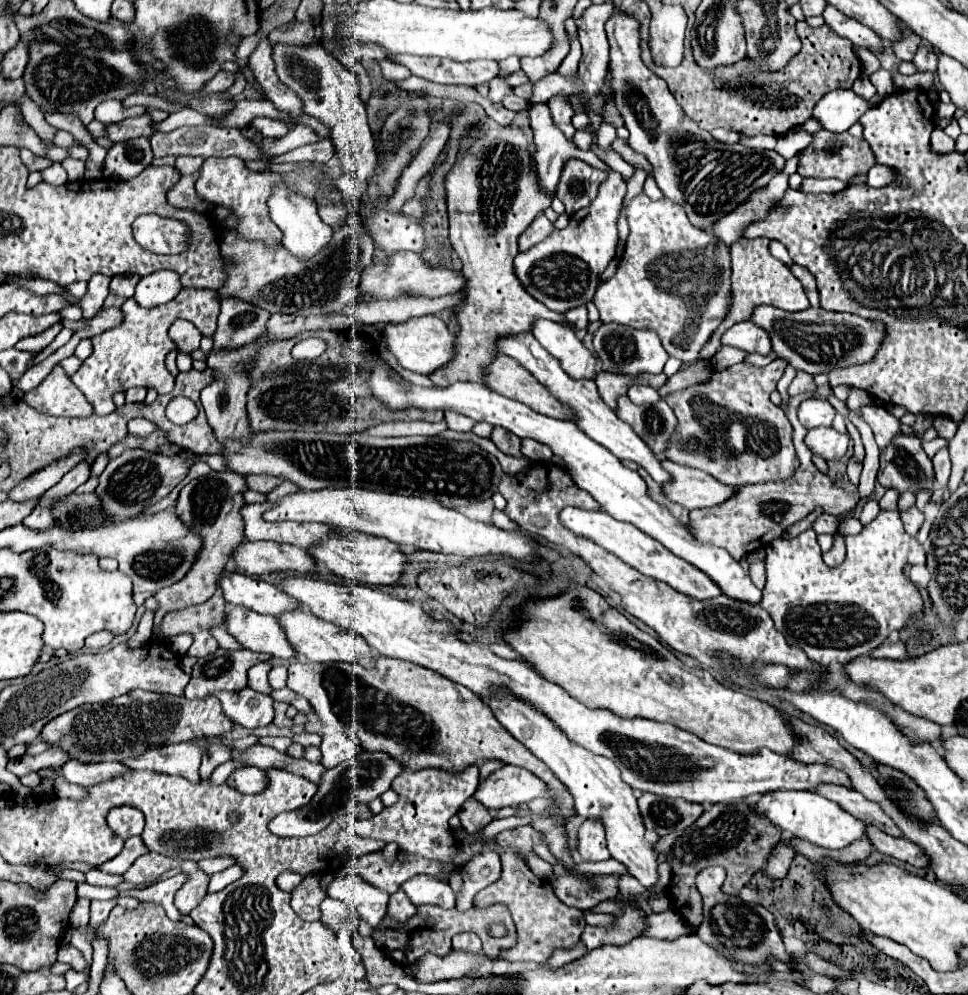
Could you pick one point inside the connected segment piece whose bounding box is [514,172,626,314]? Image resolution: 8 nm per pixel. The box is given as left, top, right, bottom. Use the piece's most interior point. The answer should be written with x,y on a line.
553,271

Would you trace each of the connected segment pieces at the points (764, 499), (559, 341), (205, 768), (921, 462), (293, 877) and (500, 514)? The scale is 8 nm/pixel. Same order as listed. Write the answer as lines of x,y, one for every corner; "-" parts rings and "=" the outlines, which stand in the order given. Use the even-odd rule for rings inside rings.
814,392
798,394
798,396
790,398
788,406
786,406
786,416
788,416
788,420
792,424
792,430
794,430
792,432
794,448
796,448
796,454
800,458
800,466
794,472
794,476
790,476
786,480
778,480
778,482
742,486
738,490
738,496
734,496
734,500
726,500
726,504
718,504
718,508
692,510
690,512
690,528
694,528
694,532
698,532
698,540
710,540
712,544
718,544
718,546
726,548
734,556
734,560
740,560
746,554
750,554
758,548
764,548
764,544
762,544
764,536
766,536
766,546
772,540
782,538
788,526
806,518
816,506
822,506
826,514
838,516
842,512
848,512
858,502
856,492
846,492
830,476
822,474
812,464
810,448
806,448
806,444
804,444
804,438
806,438
808,430
796,418
798,404
806,398
812,398
812,396
814,396
=
536,320
532,328
534,338
560,362
562,370
574,380
596,378
596,358
574,336
574,330
566,324
554,324
550,320
=
220,737
212,738
208,750
206,750
204,756
202,756
200,776
202,776
202,778
208,778
208,776
212,774
212,770
214,770
216,766
224,764
226,760
230,760
230,746
224,744
=
898,434
884,450
880,450
880,470
876,480
884,488
896,488
900,494
910,490
928,490
934,482
932,460
926,456
916,436
=
284,870
284,872
276,878
276,884
278,884
278,888
290,893
300,884
302,878
303,876
296,874
296,872
292,872
292,870
=
494,510
492,514
492,522
495,526
507,531
518,530
518,525
510,520
502,510

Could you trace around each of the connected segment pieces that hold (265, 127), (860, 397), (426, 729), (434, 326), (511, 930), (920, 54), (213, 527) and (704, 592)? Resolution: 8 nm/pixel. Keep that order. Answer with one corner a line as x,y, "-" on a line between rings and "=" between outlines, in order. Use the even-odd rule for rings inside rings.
254,118
250,124
258,132
262,132
262,136
284,136
290,130
288,124
284,124
280,120
272,120
272,118
=
850,388
850,394
848,394
848,400
846,400
846,404
860,416
860,412
858,412
858,406
862,406
862,404
868,404
868,402
872,402
872,396
866,392
866,390
860,390
860,388
=
384,656
378,658
378,668
372,670
362,670
354,664
294,662
288,666
286,686
310,702
322,724
342,726
348,734
360,740
366,752
384,752
398,760
404,770
416,772
438,768
444,772
462,772
480,760
500,760
502,764
514,764
536,774
546,782
546,798
556,810
536,816
532,826
540,832
542,842
554,858
568,866
564,856
572,856
572,844
564,826
576,812
574,798
550,768
546,768
546,764
532,752
526,752
526,748
498,724
490,706
468,688
450,684
444,676
418,668
416,664
=
422,316
422,318
412,318
404,324
390,324
384,330
384,340
388,342
388,348
396,356
396,360
404,368
418,374
432,374
438,368
444,368
454,358
454,348
456,348
454,332
436,316
=
494,904
490,908
470,908
466,912
458,912
456,908
452,910
444,910
438,906
418,906
418,912
414,914
414,918
410,918
408,922
396,922
390,916
384,916
382,922
374,928
372,938
374,944
386,952
392,960
396,960
400,966
410,966
414,964
414,960
418,960
424,954
436,954
436,956
446,956
452,950
452,936
460,934
460,932
482,932
480,938
484,942
484,954
488,958
498,958
500,950
508,950
512,946
516,946
516,926
514,920
510,916
510,910
504,904
-
492,922
502,922
508,928
508,934
500,940
490,938
488,928
=
920,46
912,62
918,66
920,72
936,72
938,56
936,56
936,52
932,52
930,46
=
212,470
208,476
202,476
198,480
190,480
182,488
178,504
176,504
176,512
192,532
198,532
204,538
204,548
186,578
156,592
154,598
160,602
160,608
154,616
154,626
158,626
162,622
162,616
166,612
194,606
194,604
202,604
214,594
216,580
222,574
222,570
226,568
230,554
244,540
244,520
240,516
240,510
246,504
244,502
246,490
248,490
246,478
242,474
232,472
232,470
222,470
222,472
=
564,508
560,512
560,520
574,534
594,540
596,544
600,544
602,548
606,548
608,552
618,556
622,562
636,568
640,574
650,576
660,582
666,582
668,586
672,586
674,590
678,590
680,594
688,596
688,598
710,600
720,594
718,588
714,588
714,584
710,584
710,580
706,580
706,576
702,576
702,572
698,572
698,568
690,568
690,564
686,564
686,560
678,560
668,548
662,548
662,544
658,544
654,538
646,536
632,524
614,520
610,514
606,514
602,510
594,512
594,510
580,510
580,508

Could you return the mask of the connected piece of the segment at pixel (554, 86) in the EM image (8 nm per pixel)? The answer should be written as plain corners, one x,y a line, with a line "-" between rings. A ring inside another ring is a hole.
612,2
606,4
592,4
588,10
584,10
582,18
576,18
576,26
578,26
578,36
580,36
580,44
582,44
582,62
578,66
578,74
576,78
564,78
558,72
546,76
546,80
540,80
538,84
534,84
534,102
548,102
552,96
566,96
566,100
572,106
590,106
598,116
604,118
604,106
606,106
606,96
602,92
604,86
604,78
606,78
606,70
608,70
608,40
604,34
604,20
610,18
612,12

